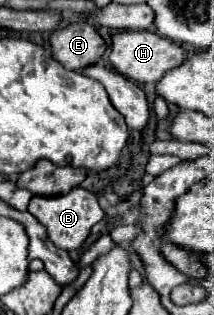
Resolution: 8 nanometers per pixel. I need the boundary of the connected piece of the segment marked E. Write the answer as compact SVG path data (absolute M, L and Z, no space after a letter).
M69 23L51 35L53 59L57 59L65 69L83 71L95 65L107 51L107 43L89 23Z

